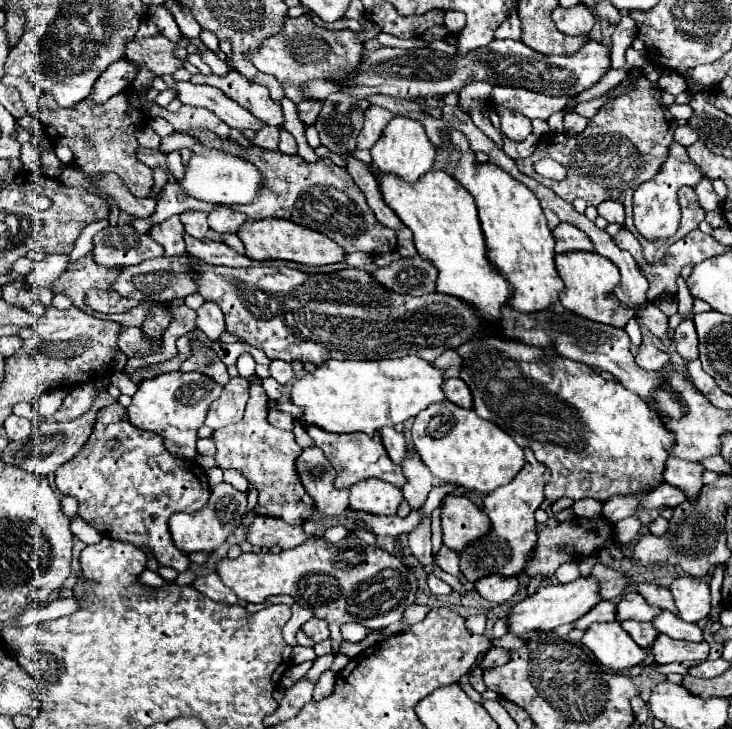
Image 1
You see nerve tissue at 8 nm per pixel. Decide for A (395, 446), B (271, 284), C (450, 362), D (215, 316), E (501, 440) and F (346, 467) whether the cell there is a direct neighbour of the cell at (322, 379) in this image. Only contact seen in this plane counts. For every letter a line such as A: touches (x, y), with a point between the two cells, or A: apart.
A: touches (386, 426)
B: touches (375, 359)
C: touches (438, 368)
D: apart
E: touches (429, 405)
F: touches (342, 433)

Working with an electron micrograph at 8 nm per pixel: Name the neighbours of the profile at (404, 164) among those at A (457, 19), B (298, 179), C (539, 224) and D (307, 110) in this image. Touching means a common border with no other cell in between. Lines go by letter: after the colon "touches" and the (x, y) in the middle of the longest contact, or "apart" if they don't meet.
A: apart
B: apart
C: touches (434, 157)
D: apart

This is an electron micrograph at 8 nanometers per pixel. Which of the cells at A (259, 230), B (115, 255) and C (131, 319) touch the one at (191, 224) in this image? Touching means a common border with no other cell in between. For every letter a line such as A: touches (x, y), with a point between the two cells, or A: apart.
A: apart
B: apart
C: apart

